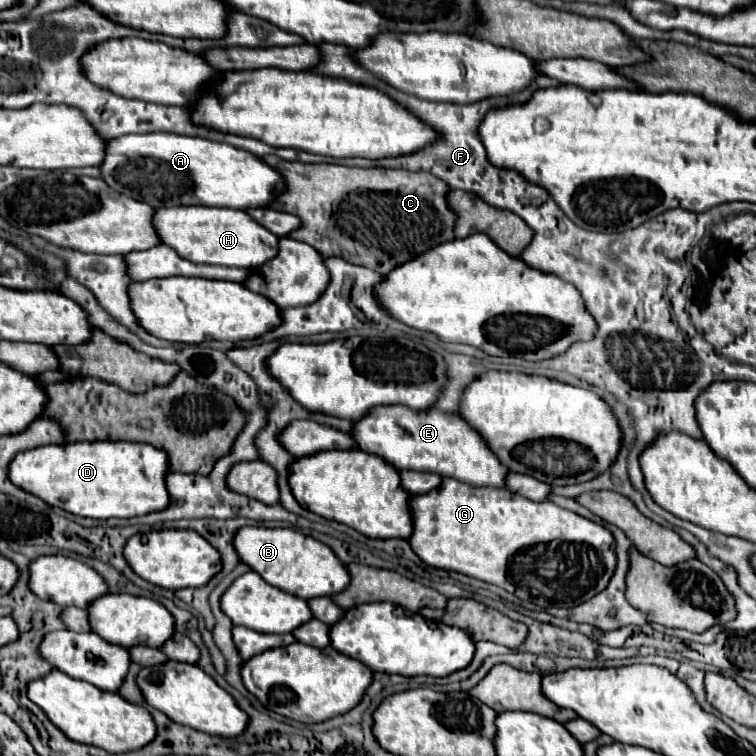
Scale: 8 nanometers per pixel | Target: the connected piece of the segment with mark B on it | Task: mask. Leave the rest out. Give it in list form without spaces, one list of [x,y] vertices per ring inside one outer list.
[[[245,526],[235,534],[233,544],[245,564],[261,574],[269,584],[289,594],[309,600],[317,596],[333,596],[349,584],[349,572],[345,572],[345,564],[337,558],[337,554],[327,544],[301,532],[289,528]]]

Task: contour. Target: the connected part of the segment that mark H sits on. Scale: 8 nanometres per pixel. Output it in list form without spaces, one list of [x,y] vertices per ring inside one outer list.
[[[175,206],[159,208],[153,220],[161,240],[177,250],[179,256],[197,264],[217,264],[253,270],[277,254],[279,236],[261,228],[245,210],[205,208],[205,206]]]

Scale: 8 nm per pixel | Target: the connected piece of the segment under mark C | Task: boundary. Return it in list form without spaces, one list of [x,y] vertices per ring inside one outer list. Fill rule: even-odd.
[[[279,160],[275,168],[283,174],[289,192],[281,194],[273,202],[273,208],[299,216],[303,226],[295,230],[291,238],[315,246],[325,256],[343,256],[351,264],[387,274],[407,260],[455,238],[455,212],[447,202],[451,188],[429,172],[393,168],[353,170],[337,164],[303,164],[285,160]]]

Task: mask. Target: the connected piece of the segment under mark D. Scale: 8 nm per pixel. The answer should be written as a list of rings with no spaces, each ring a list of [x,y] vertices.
[[[67,442],[39,446],[15,456],[9,478],[19,488],[39,496],[51,506],[87,518],[133,518],[161,512],[169,506],[165,476],[169,458],[165,450],[133,442]]]

